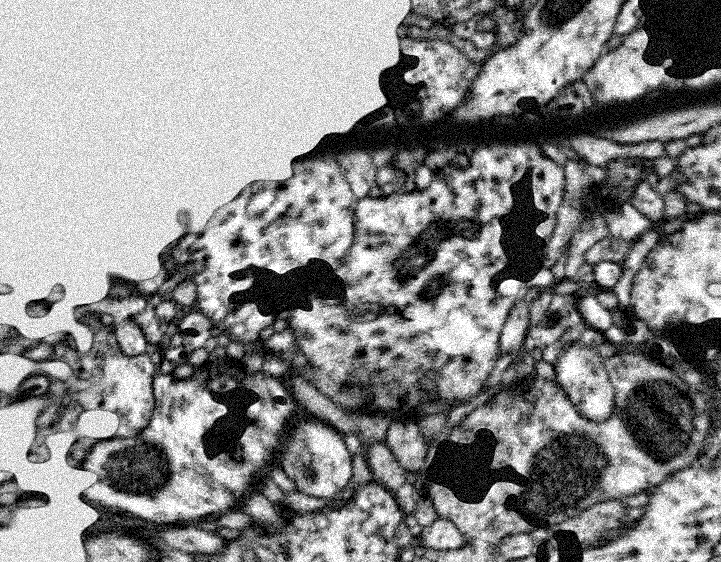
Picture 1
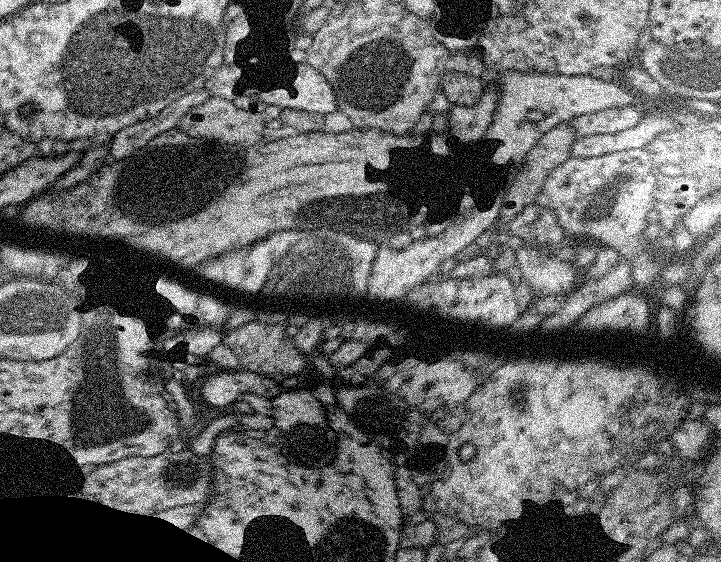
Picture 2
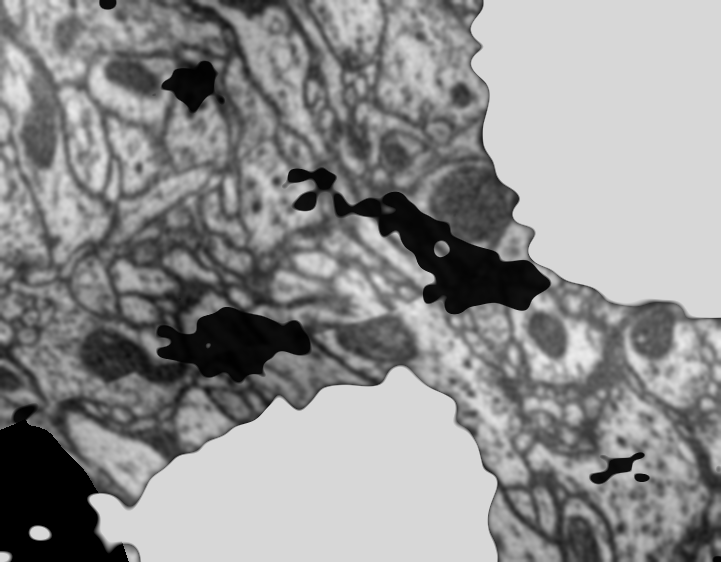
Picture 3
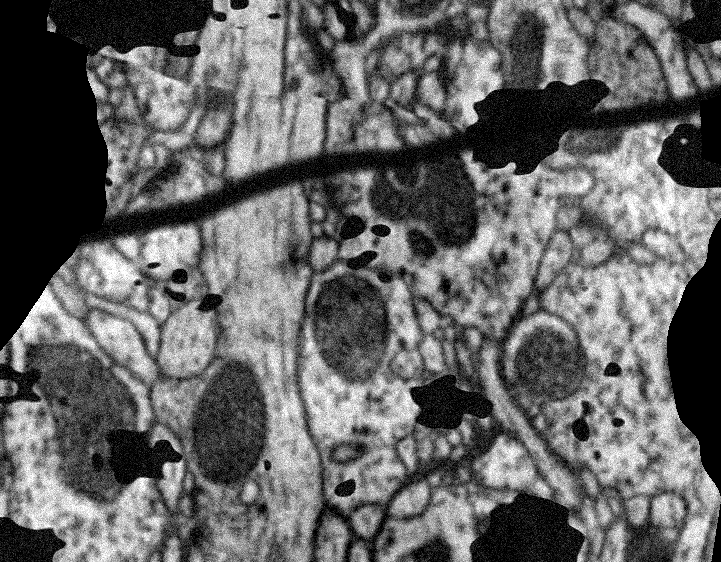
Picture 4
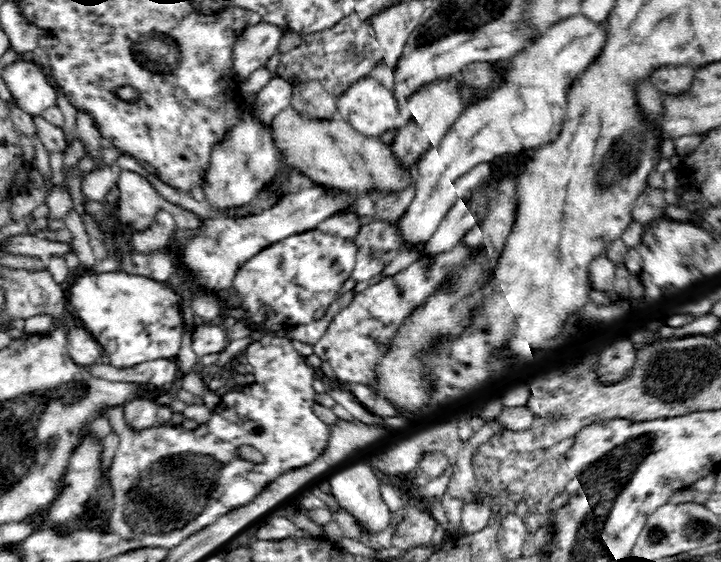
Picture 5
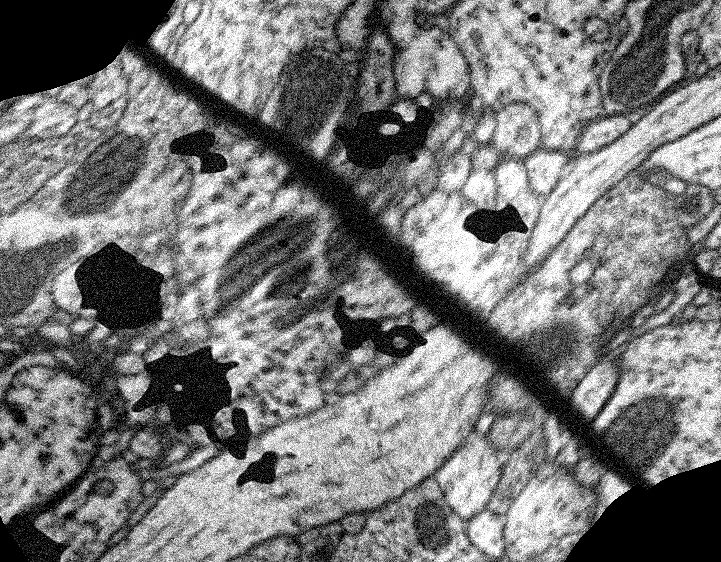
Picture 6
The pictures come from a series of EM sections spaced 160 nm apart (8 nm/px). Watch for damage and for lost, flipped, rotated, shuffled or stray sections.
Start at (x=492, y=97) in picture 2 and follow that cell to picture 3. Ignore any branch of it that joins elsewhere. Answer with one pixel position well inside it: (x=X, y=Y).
(x=152, y=281)

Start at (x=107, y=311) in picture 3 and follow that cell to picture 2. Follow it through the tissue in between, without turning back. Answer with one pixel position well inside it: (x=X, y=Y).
(x=462, y=89)

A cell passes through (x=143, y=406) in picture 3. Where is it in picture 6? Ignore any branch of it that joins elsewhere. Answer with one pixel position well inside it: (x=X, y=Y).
(x=423, y=545)

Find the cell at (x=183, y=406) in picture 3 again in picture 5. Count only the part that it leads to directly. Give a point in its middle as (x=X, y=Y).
(x=369, y=106)

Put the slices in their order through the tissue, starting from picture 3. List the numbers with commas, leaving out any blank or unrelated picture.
3, 2, 4, 6, 1, 5

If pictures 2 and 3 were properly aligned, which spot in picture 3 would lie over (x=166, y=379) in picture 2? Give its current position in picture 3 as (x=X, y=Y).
(x=566, y=407)

